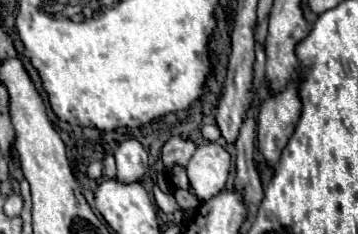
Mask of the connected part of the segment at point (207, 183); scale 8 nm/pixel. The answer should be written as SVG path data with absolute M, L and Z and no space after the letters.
M203 143L187 165L187 177L191 189L199 201L209 201L227 183L231 167L231 155L219 143Z

